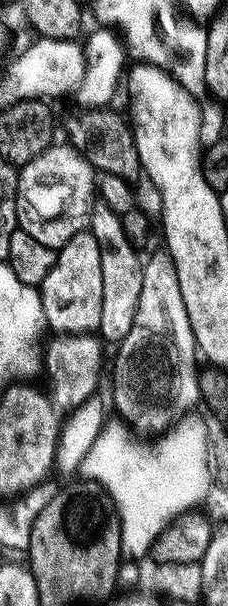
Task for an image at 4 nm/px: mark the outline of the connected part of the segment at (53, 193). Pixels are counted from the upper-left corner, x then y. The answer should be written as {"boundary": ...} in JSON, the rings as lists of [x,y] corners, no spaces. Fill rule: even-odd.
{"boundary":[[[47,146],[40,157],[21,164],[16,175],[16,206],[21,230],[42,245],[61,249],[72,237],[87,230],[96,202],[96,170],[79,148]]]}

